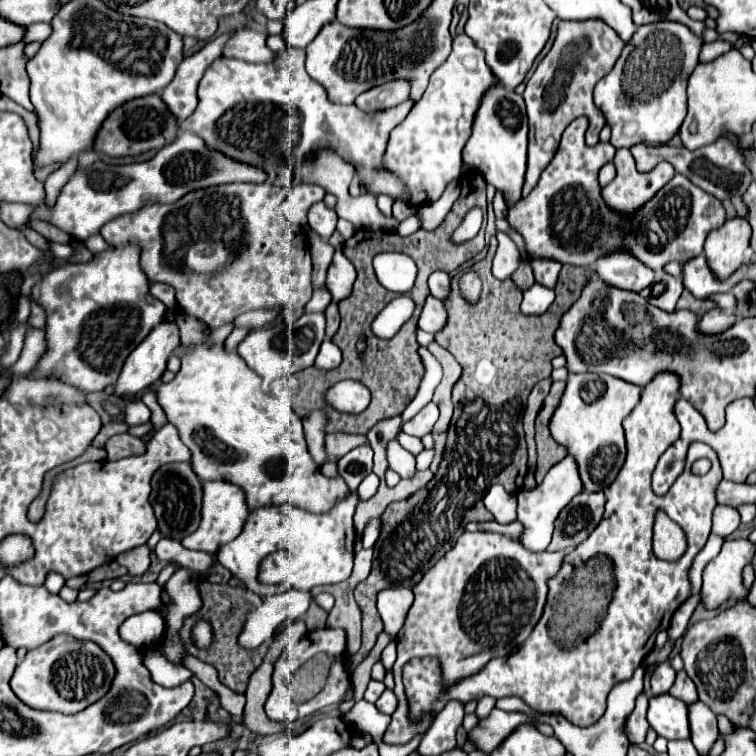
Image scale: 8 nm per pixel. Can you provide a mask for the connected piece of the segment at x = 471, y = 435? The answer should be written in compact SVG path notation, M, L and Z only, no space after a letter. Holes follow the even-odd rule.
M493 236L485 260L469 268L471 272L477 272L483 282L479 302L473 304L465 300L457 280L461 278L461 272L453 276L455 284L449 300L445 302L449 320L447 326L435 334L435 340L437 344L447 348L457 358L457 362L461 362L465 374L453 388L455 414L449 426L447 450L443 454L439 472L433 476L433 486L443 492L439 492L441 498L431 498L431 488L423 488L403 502L389 504L383 512L381 534L375 542L371 576L357 588L357 596L361 596L361 600L367 600L367 604L363 608L363 644L355 656L349 656L351 670L367 656L377 636L383 632L383 622L375 606L375 596L385 588L413 588L417 582L421 582L425 570L429 570L435 552L441 550L443 544L455 542L465 532L463 526L467 526L469 522L493 520L493 514L483 504L483 496L487 494L489 486L503 484L507 492L517 492L523 488L523 476L527 474L527 446L521 420L527 396L539 380L551 376L551 360L561 354L561 348L553 340L553 332L557 330L561 316L577 300L577 288L581 288L583 282L589 278L589 268L563 266L555 286L557 298L551 304L549 314L525 316L519 310L523 298L521 288L511 278L499 282L491 274L495 248L497 238ZM571 282L575 282L575 290L569 290ZM439 484L463 484L461 490L465 494L459 494L457 490L451 492L449 488L439 488Z

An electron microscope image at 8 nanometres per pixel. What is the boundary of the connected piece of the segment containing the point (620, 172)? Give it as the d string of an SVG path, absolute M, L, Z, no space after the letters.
M627 148L617 150L613 164L617 168L617 176L601 190L601 196L605 198L605 204L609 204L609 208L621 216L633 216L641 206L645 206L645 202L649 202L649 198L653 198L653 194L657 194L657 190L661 190L675 176L675 170L669 166L669 162L661 162L649 174L639 174Z

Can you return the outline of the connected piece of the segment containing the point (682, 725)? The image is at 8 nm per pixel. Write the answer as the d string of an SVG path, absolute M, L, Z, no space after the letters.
M671 694L651 696L647 720L667 740L689 740L689 706Z

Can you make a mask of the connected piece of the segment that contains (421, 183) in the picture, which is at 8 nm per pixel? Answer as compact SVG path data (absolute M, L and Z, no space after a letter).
M467 34L455 36L453 52L449 54L447 62L433 72L423 98L417 102L417 106L413 106L407 118L391 130L385 162L381 162L381 166L393 170L393 174L401 178L405 198L399 198L399 202L415 208L427 206L443 194L449 182L461 176L461 152L469 140L473 116L477 116L477 106L481 104L485 90L491 90L497 84L495 74L485 62L485 52L477 48Z

